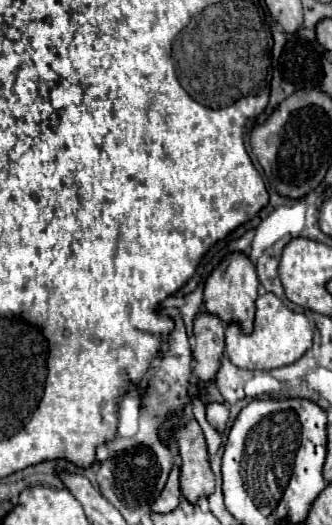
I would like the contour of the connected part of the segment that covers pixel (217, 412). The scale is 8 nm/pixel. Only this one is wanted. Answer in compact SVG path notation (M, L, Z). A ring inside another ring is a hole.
M209 403L207 405L207 421L219 431L223 433L225 427L227 427L227 421L229 421L229 411L225 405L221 403Z

